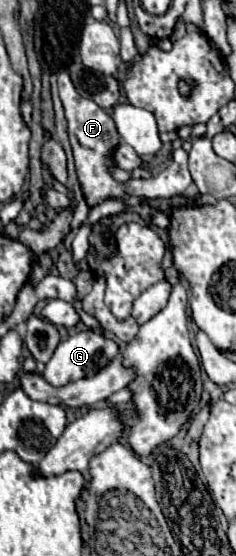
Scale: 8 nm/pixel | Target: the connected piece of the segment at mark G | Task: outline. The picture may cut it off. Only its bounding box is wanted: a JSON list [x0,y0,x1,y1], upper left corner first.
[43,329,121,387]

